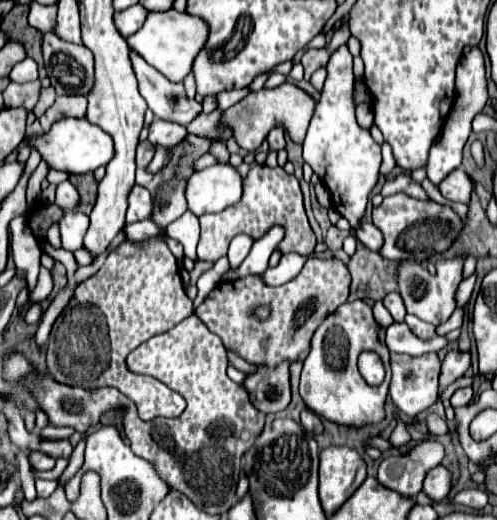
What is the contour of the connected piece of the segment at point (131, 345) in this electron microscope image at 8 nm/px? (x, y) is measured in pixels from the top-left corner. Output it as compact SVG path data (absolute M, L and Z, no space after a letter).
M154 236L150 240L142 242L122 242L116 246L100 270L84 280L76 290L72 300L66 304L62 314L56 318L52 326L52 336L50 336L50 348L48 352L54 352L50 358L48 372L56 382L68 384L68 386L78 386L78 388L102 388L102 386L114 386L120 392L124 392L140 412L142 420L154 420L158 416L162 418L176 418L184 412L186 400L170 390L166 384L158 382L157 379L140 374L132 374L126 368L126 356L138 348L142 342L146 342L152 336L164 334L170 328L174 328L178 322L182 322L186 316L192 314L192 300L186 296L180 272L178 272L178 262L168 250L166 238L164 236Z

